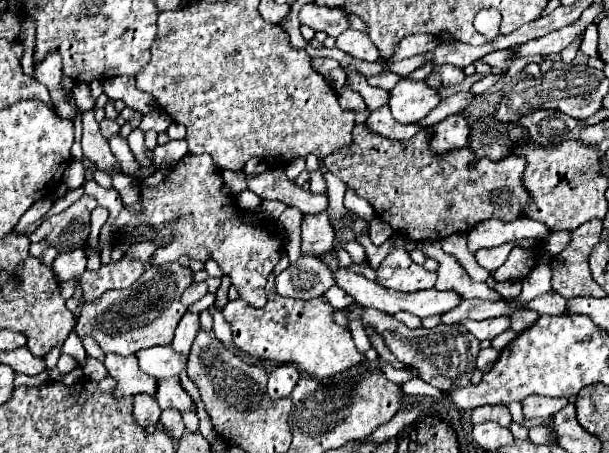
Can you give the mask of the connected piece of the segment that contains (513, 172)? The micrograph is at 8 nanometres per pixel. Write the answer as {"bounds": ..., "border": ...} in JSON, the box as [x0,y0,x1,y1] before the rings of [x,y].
{"bounds":[325,123,531,243],"border":[[[361,123],[353,129],[351,147],[347,147],[347,151],[335,151],[335,155],[327,155],[325,165],[333,175],[345,181],[345,185],[353,187],[357,195],[365,197],[373,205],[375,215],[389,223],[395,233],[401,233],[403,237],[415,243],[439,241],[453,233],[467,233],[471,231],[471,227],[475,227],[475,223],[481,223],[491,217],[503,221],[517,219],[521,215],[521,209],[531,203],[529,193],[521,183],[521,175],[525,169],[525,161],[521,157],[509,155],[501,161],[475,161],[475,153],[471,151],[471,147],[447,151],[447,155],[431,155],[429,141],[431,133],[427,129],[421,129],[419,135],[415,135],[415,139],[389,141],[369,133],[365,123]]]}

